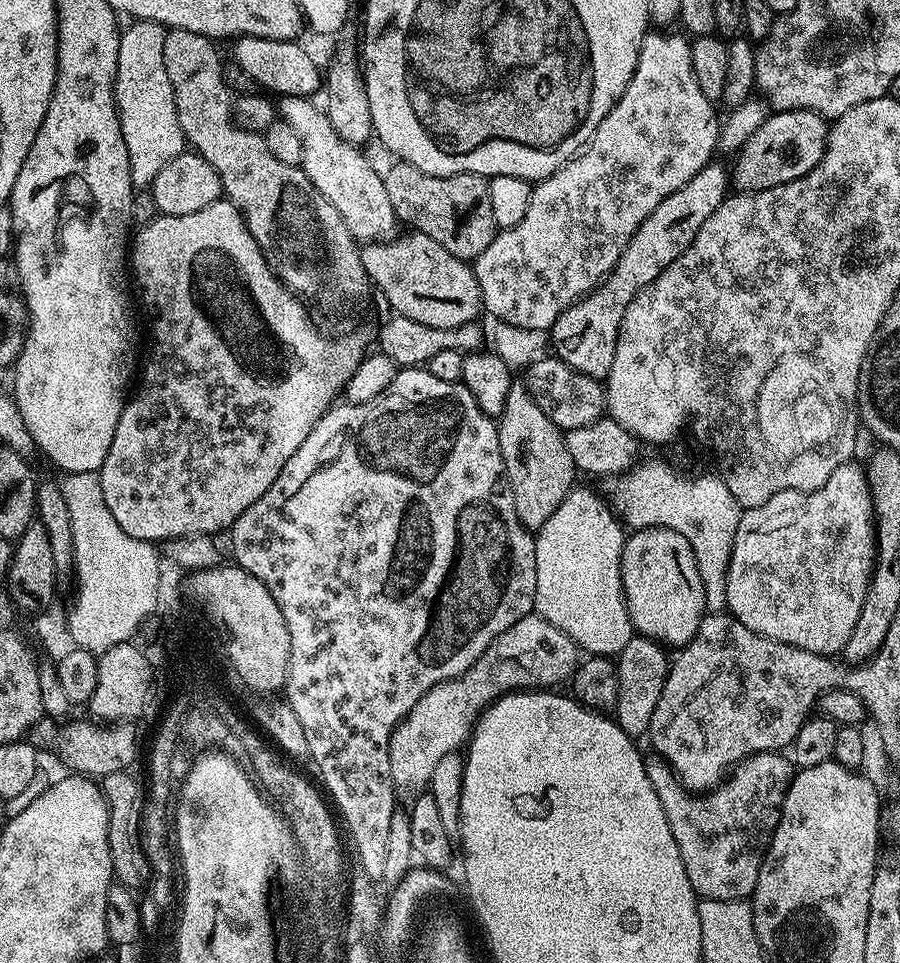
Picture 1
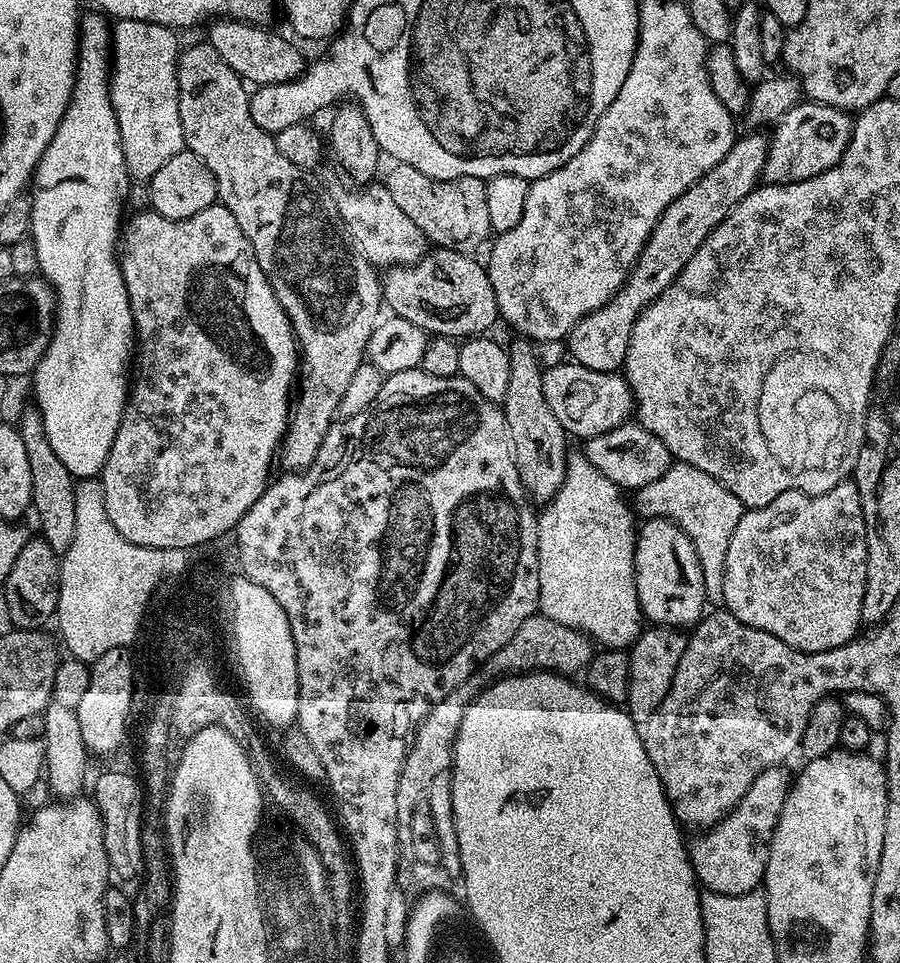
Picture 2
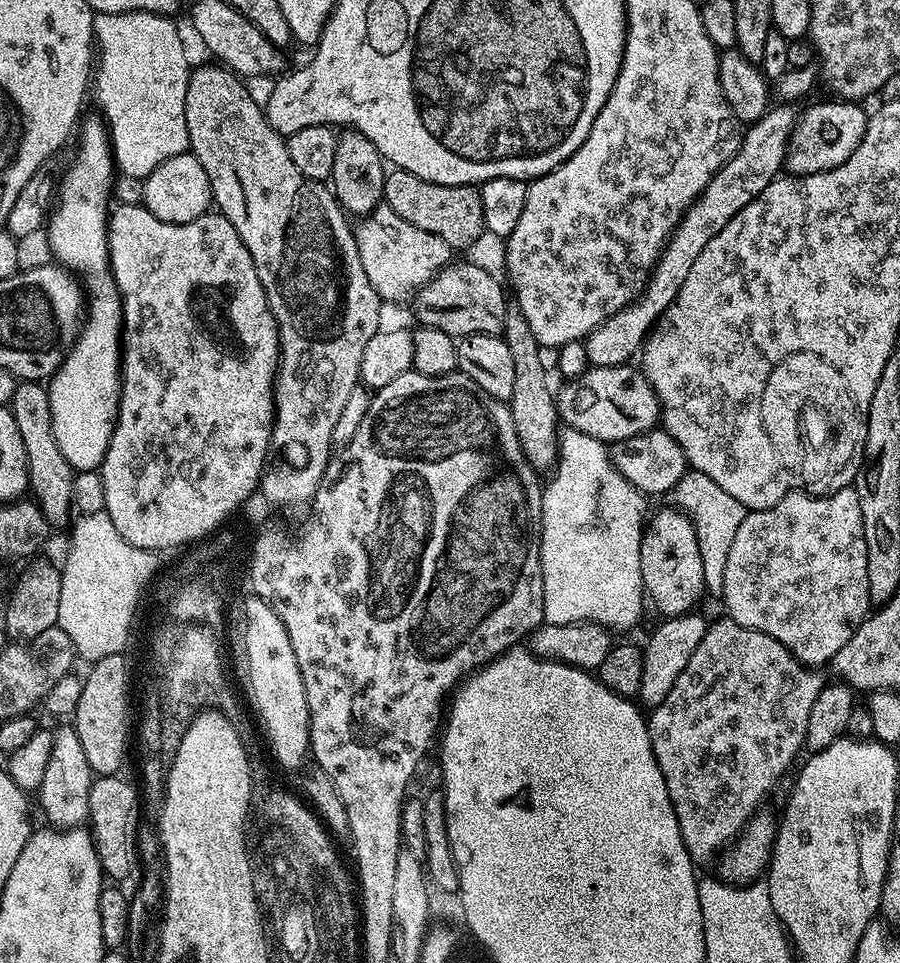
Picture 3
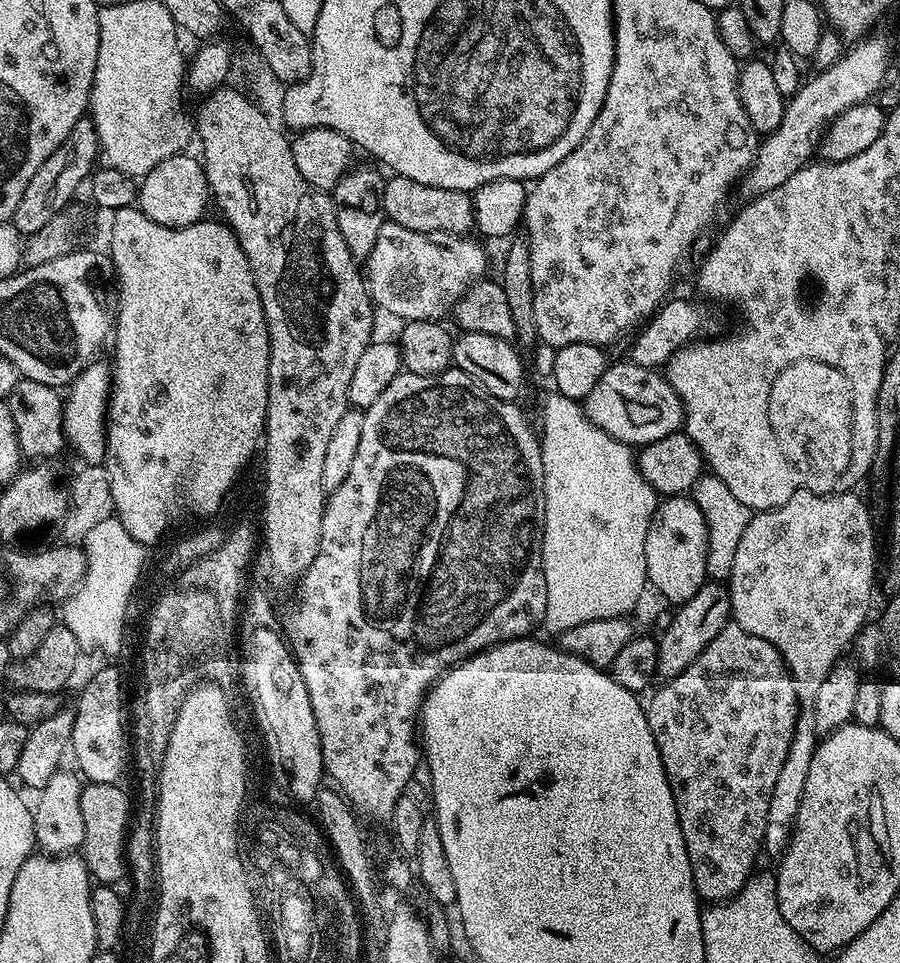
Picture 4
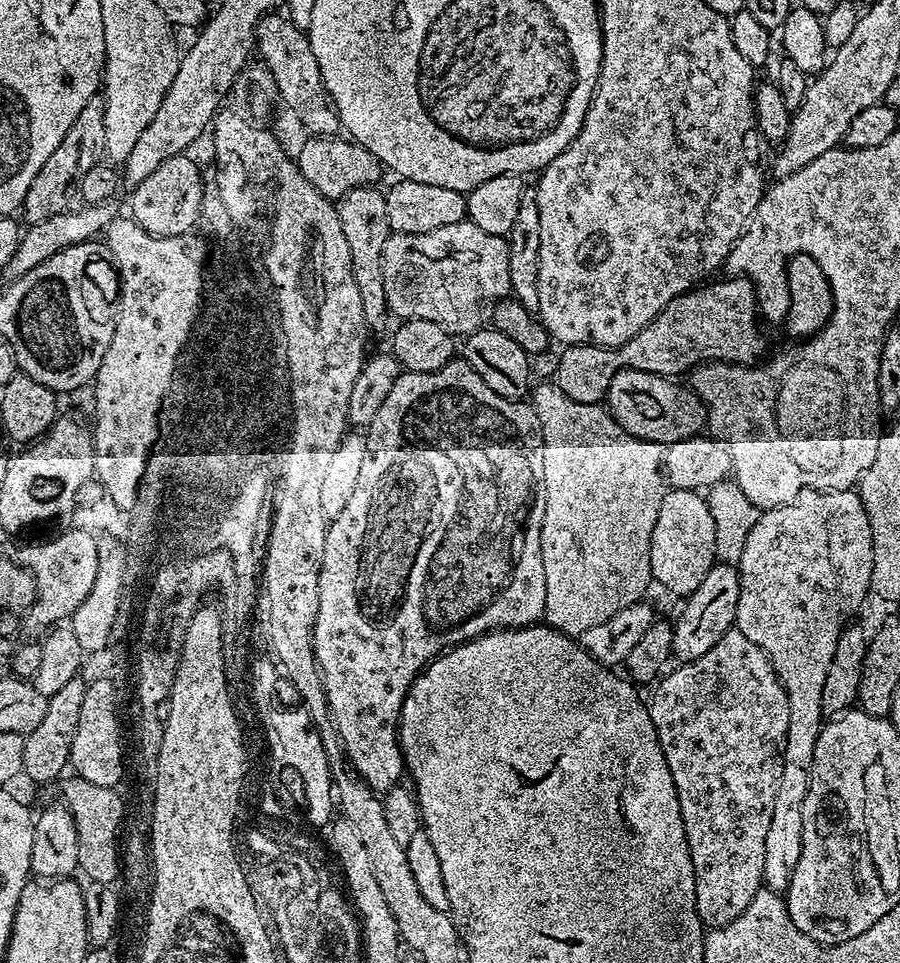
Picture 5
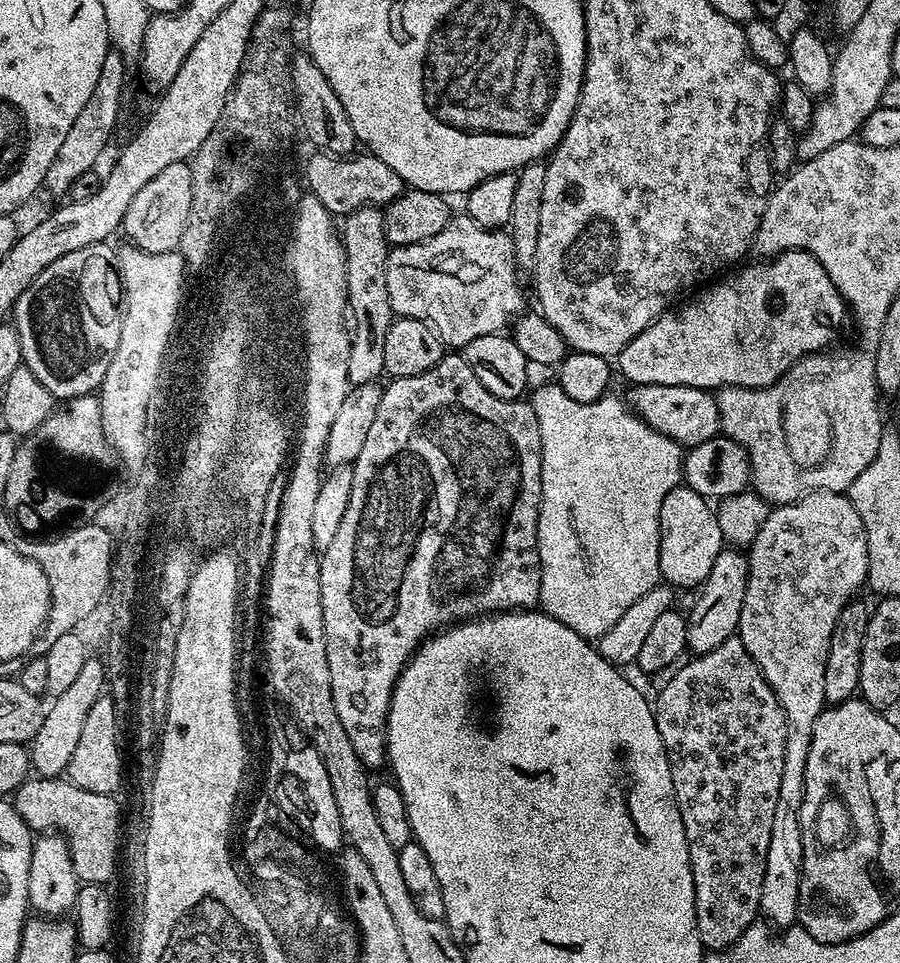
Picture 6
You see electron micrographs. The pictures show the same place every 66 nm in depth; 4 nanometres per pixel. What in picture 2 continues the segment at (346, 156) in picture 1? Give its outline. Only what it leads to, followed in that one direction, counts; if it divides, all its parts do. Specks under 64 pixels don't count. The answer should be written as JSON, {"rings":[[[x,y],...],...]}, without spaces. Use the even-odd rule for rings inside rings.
{"rings":[[[373,182],[361,187],[356,192],[335,193],[336,209],[342,218],[348,238],[353,248],[366,258],[369,264],[380,270],[387,270],[406,264],[417,264],[429,251],[430,241],[402,214],[398,206],[394,206],[394,198],[390,198],[390,190],[383,183]]]}

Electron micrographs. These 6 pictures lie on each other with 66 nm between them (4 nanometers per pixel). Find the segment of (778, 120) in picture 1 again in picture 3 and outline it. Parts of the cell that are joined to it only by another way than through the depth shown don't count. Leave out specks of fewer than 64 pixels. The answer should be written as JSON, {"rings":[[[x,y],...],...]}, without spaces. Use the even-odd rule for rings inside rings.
{"rings":[[[828,98],[825,104],[812,104],[805,112],[801,111],[788,143],[784,168],[794,176],[809,176],[842,166],[842,162],[858,150],[858,142],[862,142],[866,134],[869,113],[860,107],[856,102]]]}

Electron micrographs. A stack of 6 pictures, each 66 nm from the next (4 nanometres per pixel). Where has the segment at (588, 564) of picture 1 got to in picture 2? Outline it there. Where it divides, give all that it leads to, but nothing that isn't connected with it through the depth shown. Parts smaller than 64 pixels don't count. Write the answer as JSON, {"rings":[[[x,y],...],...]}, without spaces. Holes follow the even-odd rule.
{"rings":[[[572,454],[568,458],[568,469],[564,475],[562,486],[558,494],[543,505],[544,513],[541,511],[538,516],[538,586],[540,587],[540,606],[539,611],[543,615],[554,618],[554,622],[562,622],[562,626],[570,626],[574,630],[584,633],[591,638],[597,645],[604,648],[623,648],[627,649],[635,640],[638,639],[645,623],[644,614],[640,610],[638,602],[638,590],[636,589],[636,571],[634,570],[634,550],[636,549],[637,525],[632,525],[634,512],[624,501],[625,493],[606,474],[599,472],[582,454]]]}

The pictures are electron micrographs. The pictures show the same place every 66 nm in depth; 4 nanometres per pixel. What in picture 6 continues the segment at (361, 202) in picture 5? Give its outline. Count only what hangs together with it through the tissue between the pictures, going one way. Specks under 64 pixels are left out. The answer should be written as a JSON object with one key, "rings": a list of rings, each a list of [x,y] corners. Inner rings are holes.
{"rings":[[[369,206],[347,213],[343,217],[342,243],[346,258],[346,286],[348,287],[347,319],[350,321],[350,356],[348,358],[349,385],[367,384],[384,372],[384,339],[390,330],[394,313],[386,290],[384,267],[390,245],[384,233],[384,213]]]}

